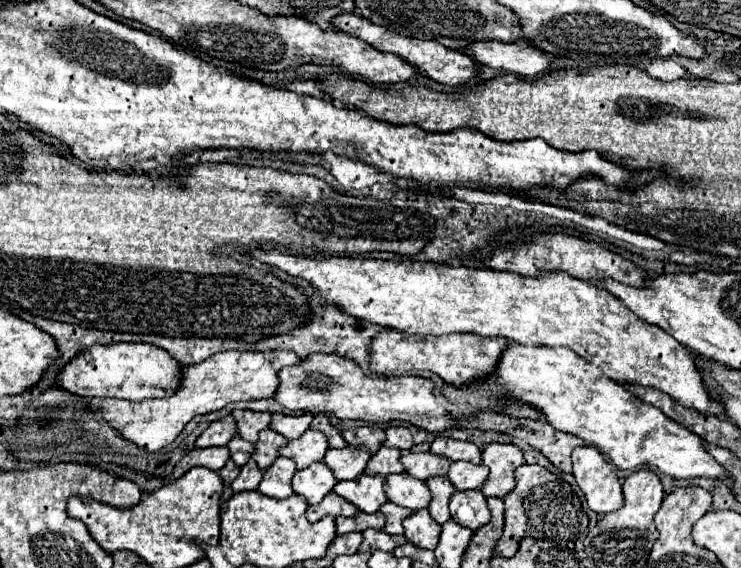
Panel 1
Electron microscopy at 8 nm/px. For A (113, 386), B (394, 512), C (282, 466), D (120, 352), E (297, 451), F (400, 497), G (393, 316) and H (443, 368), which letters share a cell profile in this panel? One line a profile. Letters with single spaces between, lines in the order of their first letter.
A D
B
C
E
F
G
H

